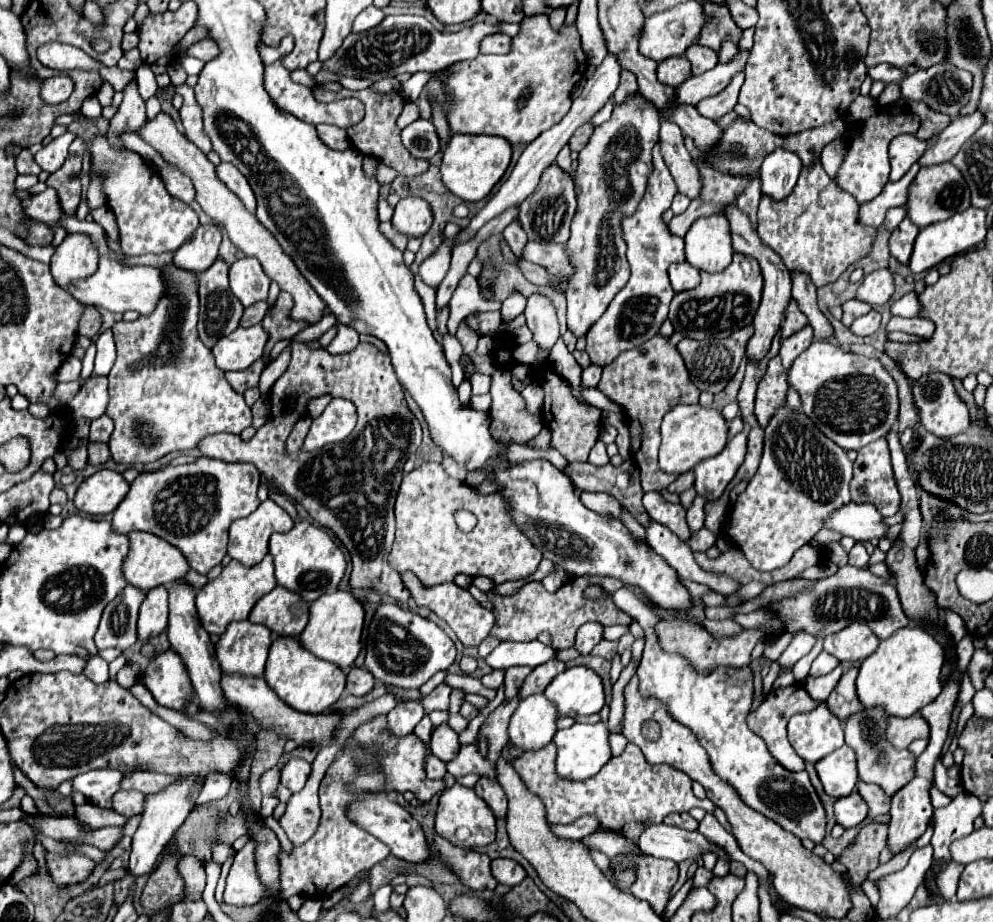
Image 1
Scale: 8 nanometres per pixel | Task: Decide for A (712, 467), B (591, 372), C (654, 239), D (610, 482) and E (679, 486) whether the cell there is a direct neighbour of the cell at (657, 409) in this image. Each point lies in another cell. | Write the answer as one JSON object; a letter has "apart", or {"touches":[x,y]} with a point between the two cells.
{"A":"apart","B":{"touches":[600,377]},"C":{"touches":[630,348]},"D":{"touches":[639,473]},"E":{"touches":[671,482]}}

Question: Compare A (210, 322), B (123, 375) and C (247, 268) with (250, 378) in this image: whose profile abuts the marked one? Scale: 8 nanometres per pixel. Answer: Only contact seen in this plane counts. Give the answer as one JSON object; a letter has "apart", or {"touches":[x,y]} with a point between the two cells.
{"A":"apart","B":{"touches":[231,384]},"C":"apart"}

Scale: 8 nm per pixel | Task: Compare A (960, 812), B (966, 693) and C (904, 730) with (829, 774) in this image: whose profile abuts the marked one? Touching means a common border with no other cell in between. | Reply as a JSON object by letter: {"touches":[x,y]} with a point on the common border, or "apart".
{"A":"apart","B":"apart","C":"apart"}

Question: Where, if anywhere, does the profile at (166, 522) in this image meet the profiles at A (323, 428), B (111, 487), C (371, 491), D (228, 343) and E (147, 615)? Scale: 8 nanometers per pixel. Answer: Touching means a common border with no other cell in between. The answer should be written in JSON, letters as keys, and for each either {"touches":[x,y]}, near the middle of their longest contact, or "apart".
{"A":"apart","B":{"touches":[122,499]},"C":{"touches":[235,462]},"D":"apart","E":"apart"}

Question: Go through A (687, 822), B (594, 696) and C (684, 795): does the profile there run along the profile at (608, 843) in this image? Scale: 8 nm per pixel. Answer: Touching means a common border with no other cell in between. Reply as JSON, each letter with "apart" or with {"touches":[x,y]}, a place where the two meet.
{"A":"apart","B":"apart","C":{"touches":[618,834]}}

